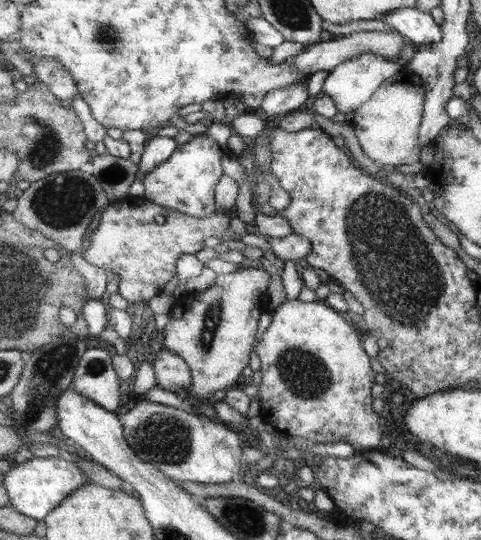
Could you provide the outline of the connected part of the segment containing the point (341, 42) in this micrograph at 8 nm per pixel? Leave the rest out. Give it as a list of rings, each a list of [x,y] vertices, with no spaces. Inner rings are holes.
[[[361,31],[359,33],[351,33],[348,37],[340,36],[340,37],[331,37],[330,39],[323,39],[314,45],[309,45],[304,47],[303,50],[298,54],[293,56],[294,58],[294,66],[297,67],[297,70],[303,72],[305,75],[312,75],[315,72],[321,72],[321,70],[325,70],[327,72],[333,71],[334,68],[337,68],[340,64],[351,60],[353,57],[362,54],[378,54],[379,56],[384,56],[387,59],[399,61],[399,54],[401,54],[401,50],[403,50],[403,46],[405,44],[410,43],[413,45],[413,42],[409,42],[406,37],[404,37],[401,33],[397,31],[393,33],[388,31]]]

